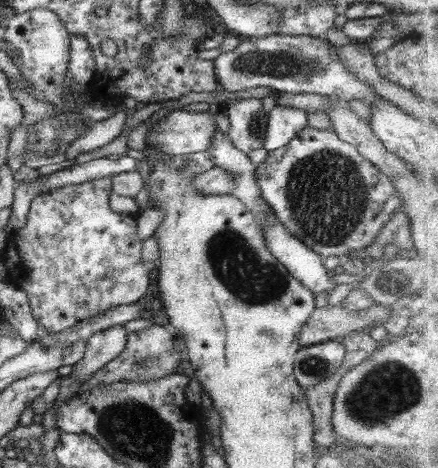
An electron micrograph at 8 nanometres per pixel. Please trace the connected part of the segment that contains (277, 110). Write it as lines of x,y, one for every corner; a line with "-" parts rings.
275,106
267,116
266,132
262,147
273,151
292,140
300,130
308,126
308,113
298,108

